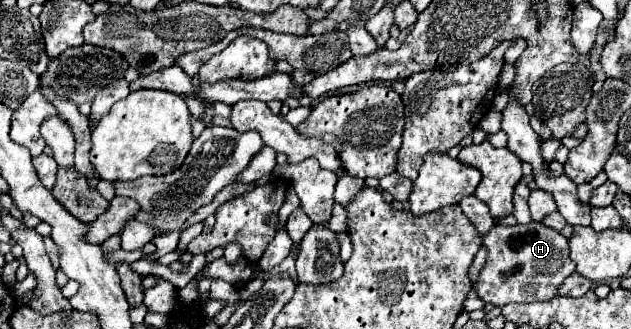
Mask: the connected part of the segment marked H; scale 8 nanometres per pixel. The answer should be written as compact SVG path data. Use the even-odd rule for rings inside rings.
M494 225L490 233L482 235L482 245L488 249L488 257L472 289L484 303L492 303L494 307L548 301L558 295L562 281L576 269L574 261L568 257L566 237L548 227Z

